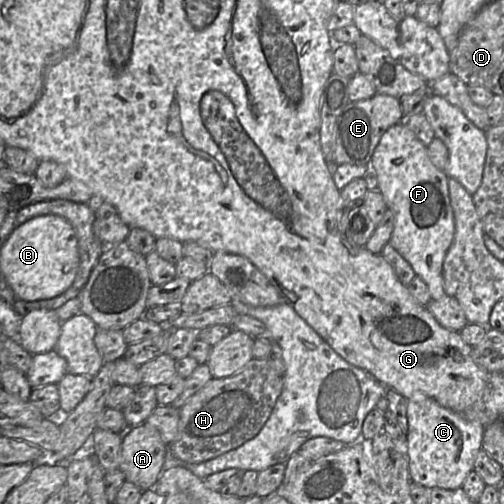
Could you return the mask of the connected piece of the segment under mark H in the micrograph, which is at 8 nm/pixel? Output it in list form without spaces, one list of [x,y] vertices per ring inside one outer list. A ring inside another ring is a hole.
[[[254,357],[234,375],[212,378],[180,408],[177,436],[169,446],[172,455],[184,462],[201,463],[238,448],[260,432],[283,386],[283,375],[266,359]]]

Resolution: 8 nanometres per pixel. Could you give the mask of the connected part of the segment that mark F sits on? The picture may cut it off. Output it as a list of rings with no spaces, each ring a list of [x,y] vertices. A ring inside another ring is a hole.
[[[402,122],[391,126],[382,135],[370,164],[377,172],[378,190],[395,216],[389,243],[411,265],[416,275],[425,281],[431,298],[441,299],[446,295],[443,262],[455,235],[449,177],[433,165],[428,147]]]

